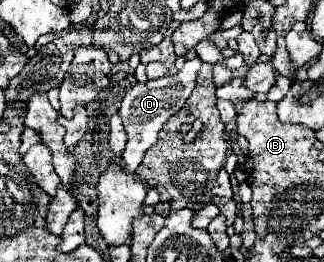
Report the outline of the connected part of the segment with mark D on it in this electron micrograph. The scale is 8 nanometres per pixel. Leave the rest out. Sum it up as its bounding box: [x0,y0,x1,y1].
[120,57,202,173]

